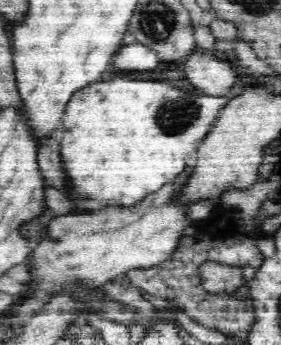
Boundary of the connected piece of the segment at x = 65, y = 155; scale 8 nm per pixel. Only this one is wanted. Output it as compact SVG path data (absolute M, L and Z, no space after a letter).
M111 78L111 80L98 80L90 83L88 86L76 90L72 100L68 101L66 105L64 116L61 118L61 128L63 132L59 134L58 141L60 145L60 156L63 160L63 171L67 176L67 184L70 187L64 192L67 197L72 200L77 208L71 212L89 211L90 209L96 209L100 206L133 206L134 204L140 204L140 200L144 200L144 196L152 194L153 192L160 191L161 188L168 183L171 183L178 175L182 175L184 169L188 164L188 160L191 160L193 155L196 155L198 142L208 134L208 128L210 122L214 120L214 116L218 114L218 110L228 104L228 97L223 96L204 96L202 92L184 92L184 90L178 90L178 88L172 88L168 84L162 84L162 82L150 82L150 80L128 80L128 78Z

